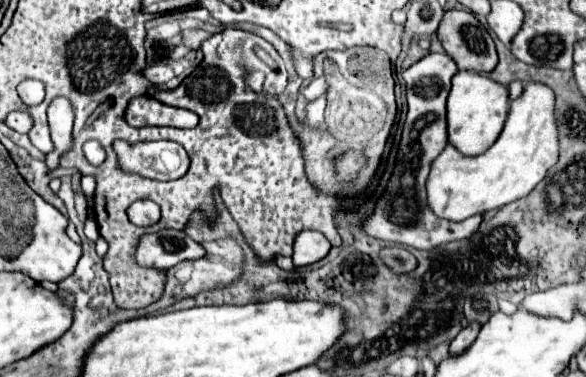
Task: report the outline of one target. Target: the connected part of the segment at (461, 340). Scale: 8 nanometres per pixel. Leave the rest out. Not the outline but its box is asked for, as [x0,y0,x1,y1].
[450,321,482,353]

